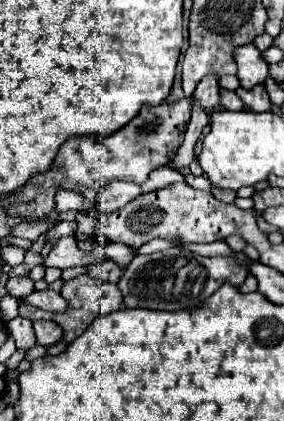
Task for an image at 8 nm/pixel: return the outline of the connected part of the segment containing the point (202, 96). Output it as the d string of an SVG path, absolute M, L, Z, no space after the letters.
M209 73L209 75L205 75L201 81L199 81L199 85L197 85L197 89L195 89L195 93L193 93L193 97L191 97L193 101L197 101L197 103L201 103L207 111L211 109L211 107L215 107L215 105L219 105L219 75L215 75L215 73Z

